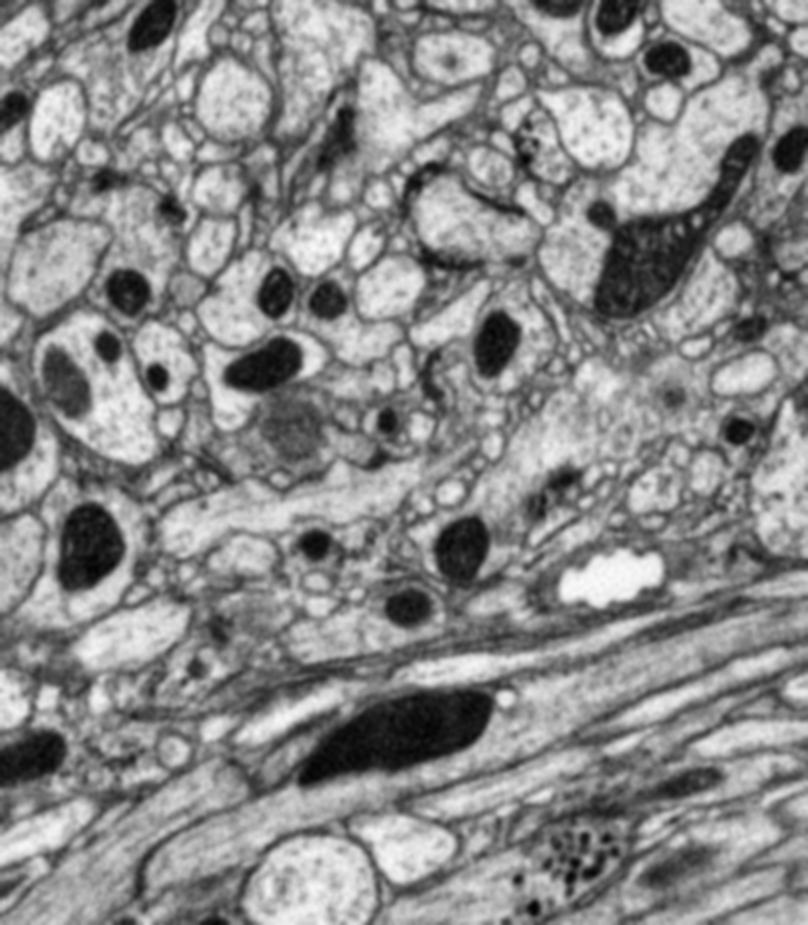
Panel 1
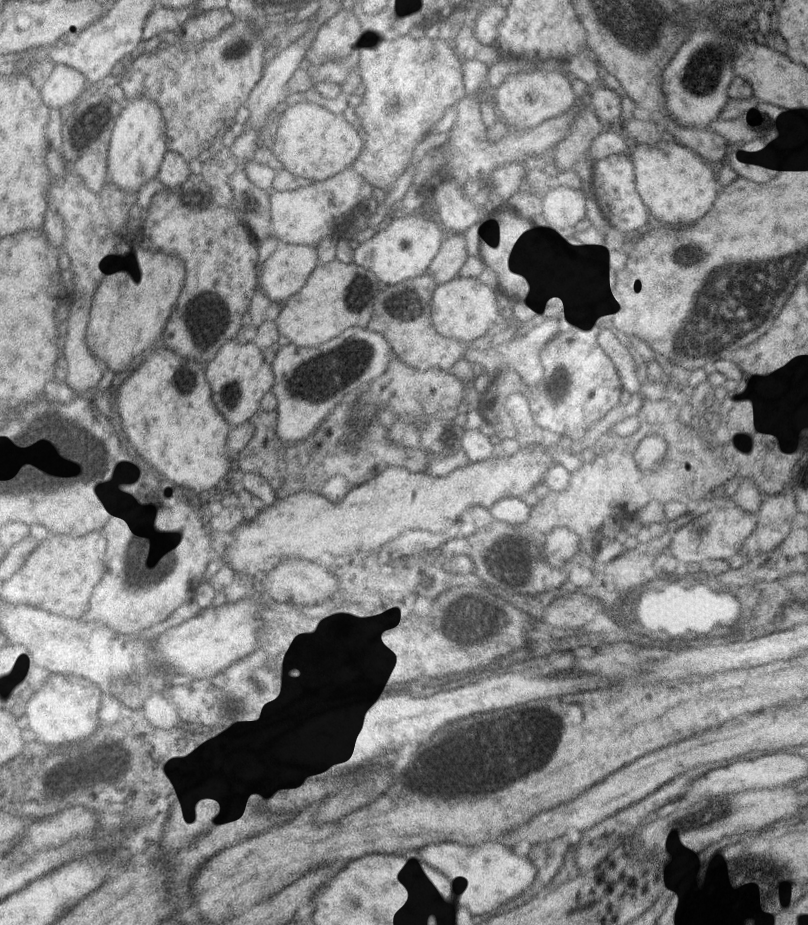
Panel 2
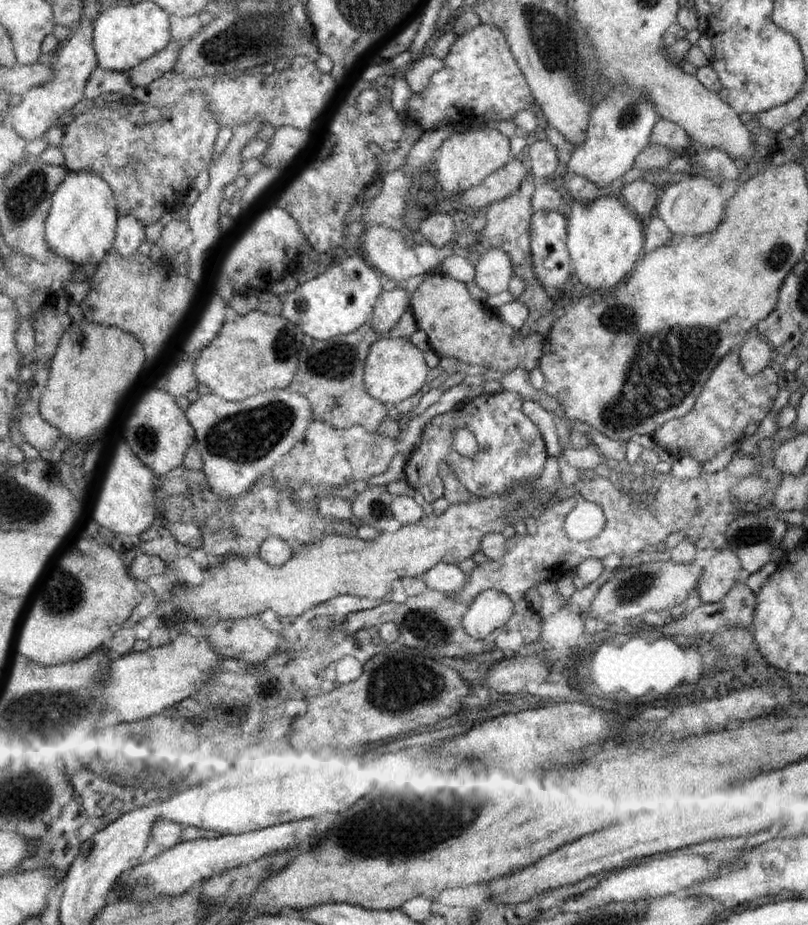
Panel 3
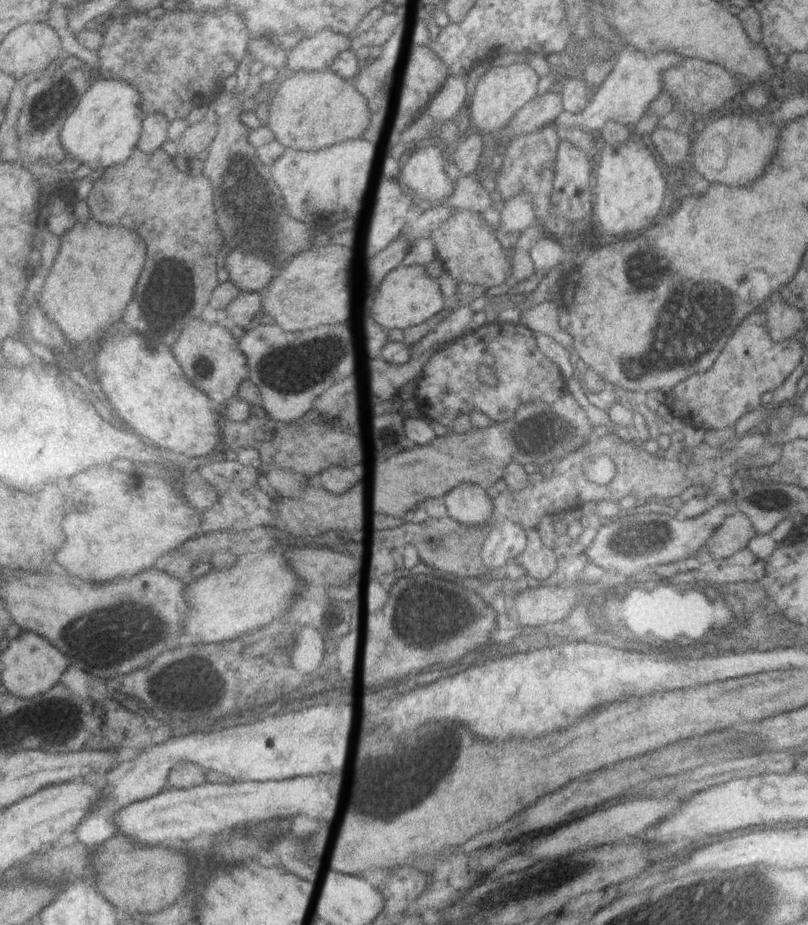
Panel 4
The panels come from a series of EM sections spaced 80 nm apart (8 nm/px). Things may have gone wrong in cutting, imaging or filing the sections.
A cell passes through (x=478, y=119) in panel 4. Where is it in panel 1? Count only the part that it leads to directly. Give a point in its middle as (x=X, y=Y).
(x=447, y=59)

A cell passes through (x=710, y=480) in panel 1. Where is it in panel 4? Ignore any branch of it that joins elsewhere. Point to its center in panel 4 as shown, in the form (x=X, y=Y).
(x=733, y=534)

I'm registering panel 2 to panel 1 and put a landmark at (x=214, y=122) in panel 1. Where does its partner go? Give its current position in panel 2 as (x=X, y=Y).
(x=293, y=155)

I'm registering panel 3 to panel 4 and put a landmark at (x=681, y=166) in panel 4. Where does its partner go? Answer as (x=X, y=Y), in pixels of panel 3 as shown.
(x=655, y=223)

